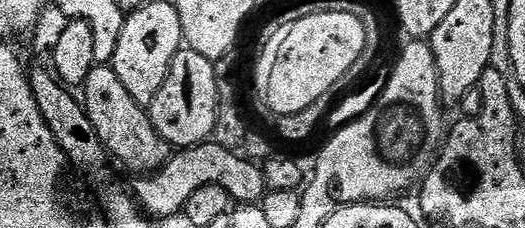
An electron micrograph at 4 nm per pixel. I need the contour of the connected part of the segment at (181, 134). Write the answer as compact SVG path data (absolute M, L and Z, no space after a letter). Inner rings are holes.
M181 49L173 57L165 85L161 85L149 108L152 125L172 148L196 147L214 136L219 112L217 81L220 78L215 67L212 60L190 49Z

